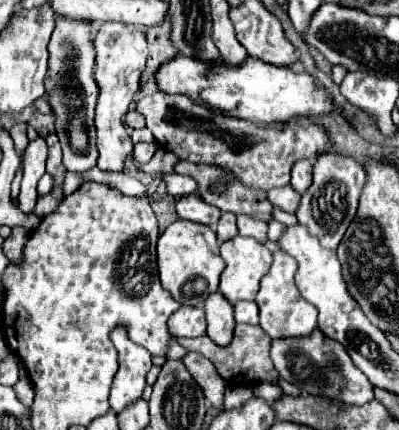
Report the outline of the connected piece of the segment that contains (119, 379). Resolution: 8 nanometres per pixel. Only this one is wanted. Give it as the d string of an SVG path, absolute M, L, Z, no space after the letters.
M116 327L112 331L112 343L118 351L118 373L110 391L110 409L120 413L128 403L136 401L142 395L146 385L146 373L152 367L150 355L144 347L128 339L128 331Z

